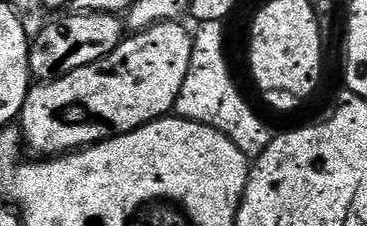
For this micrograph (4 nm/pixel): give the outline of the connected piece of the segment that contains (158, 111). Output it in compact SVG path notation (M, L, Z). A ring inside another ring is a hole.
M179 21L155 23L144 31L128 34L101 61L90 63L81 69L73 69L73 73L54 79L52 83L32 86L17 120L26 150L36 151L39 154L36 156L39 157L58 157L90 147L93 143L102 143L105 139L112 139L114 135L136 131L138 127L152 123L155 119L170 116L174 112L181 85L185 85L191 60L193 35L183 25Z

